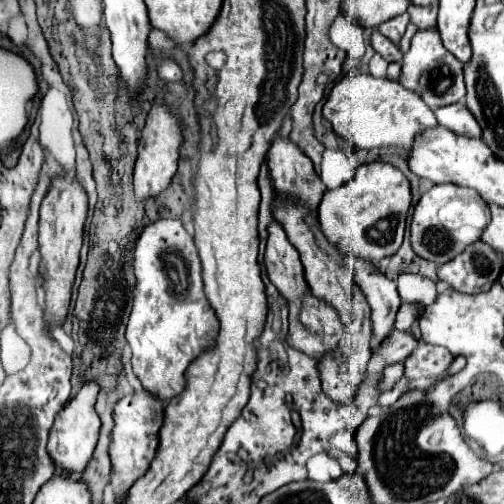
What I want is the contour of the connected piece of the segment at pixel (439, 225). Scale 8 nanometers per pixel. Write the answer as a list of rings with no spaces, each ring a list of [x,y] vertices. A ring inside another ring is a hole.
[[[438,184],[432,186],[426,194],[422,194],[420,202],[414,208],[414,218],[410,224],[412,234],[412,250],[424,258],[442,266],[462,254],[470,244],[478,242],[484,226],[488,224],[490,208],[482,200],[476,190],[454,186],[454,184]]]

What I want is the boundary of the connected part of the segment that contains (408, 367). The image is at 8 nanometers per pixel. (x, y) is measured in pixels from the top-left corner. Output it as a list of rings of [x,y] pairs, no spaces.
[[[420,342],[418,348],[404,360],[404,378],[418,380],[426,376],[438,376],[446,372],[450,362],[452,354],[446,348]]]

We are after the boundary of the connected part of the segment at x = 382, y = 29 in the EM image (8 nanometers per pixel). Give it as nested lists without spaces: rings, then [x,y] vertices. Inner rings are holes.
[[[404,12],[404,14],[400,14],[400,16],[396,16],[396,18],[380,24],[380,26],[378,26],[378,32],[384,34],[386,38],[390,38],[394,44],[398,44],[400,38],[404,36],[406,26],[408,26],[408,14]]]

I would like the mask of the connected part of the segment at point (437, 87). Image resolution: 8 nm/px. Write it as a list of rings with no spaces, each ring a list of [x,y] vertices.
[[[426,28],[418,30],[412,38],[410,50],[404,54],[404,64],[402,64],[402,76],[400,84],[418,92],[420,98],[436,110],[436,106],[448,106],[452,102],[458,102],[464,98],[466,88],[464,88],[464,76],[462,76],[462,66],[456,62],[456,58],[444,48],[440,30],[438,28]]]

